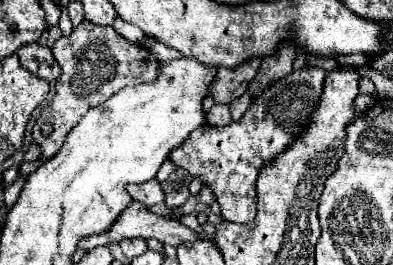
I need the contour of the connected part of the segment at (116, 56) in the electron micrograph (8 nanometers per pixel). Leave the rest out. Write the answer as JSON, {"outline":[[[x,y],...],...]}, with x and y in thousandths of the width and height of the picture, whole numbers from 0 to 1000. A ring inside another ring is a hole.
{"outline":[[[209,79],[173,140],[158,140],[132,177],[137,223],[158,253],[158,283],[142,298],[142,358],[127,381],[127,404],[112,442],[92,449],[87,472],[87,532],[107,547],[107,608],[142,585],[183,479],[249,389],[265,389],[275,366],[300,351],[310,328],[356,321],[377,306],[397,306],[407,283],[407,238],[397,215],[361,170],[321,155],[290,102],[239,94],[229,79]],[[107,472],[132,472],[132,502],[122,517],[107,509]]]}

